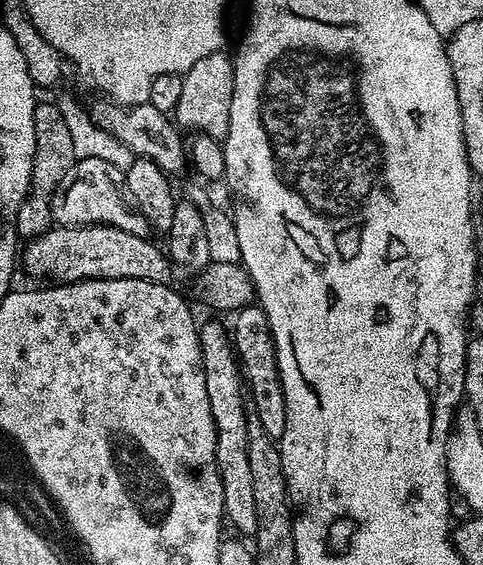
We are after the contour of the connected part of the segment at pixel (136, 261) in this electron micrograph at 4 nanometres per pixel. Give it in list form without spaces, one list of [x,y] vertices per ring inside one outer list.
[[[94,223],[88,227],[52,226],[50,231],[30,240],[21,251],[21,267],[39,281],[50,281],[52,284],[80,283],[83,279],[144,279],[154,283],[170,284],[173,264],[164,248],[150,243],[150,238],[125,233],[125,229],[107,227],[104,223]]]

